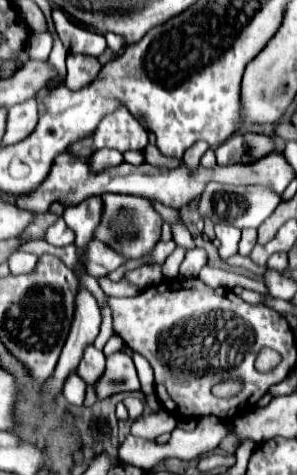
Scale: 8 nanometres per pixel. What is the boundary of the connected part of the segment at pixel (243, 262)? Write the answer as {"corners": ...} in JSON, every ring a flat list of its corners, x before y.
{"corners":[[236,254,226,259,226,262,229,266,246,269,252,272,253,274,261,277,264,276,265,272,268,269,267,266,259,266,254,262,252,262,252,260,249,257,243,257,240,256,239,254]]}

